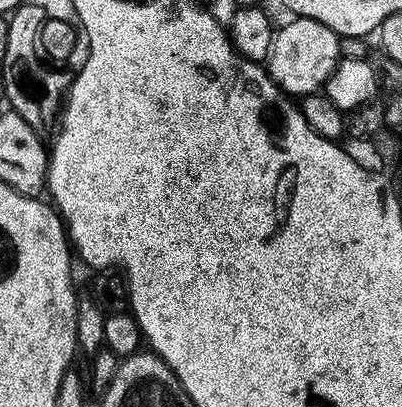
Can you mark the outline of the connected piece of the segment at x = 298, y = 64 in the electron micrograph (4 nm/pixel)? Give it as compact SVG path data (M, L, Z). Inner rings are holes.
M299 16L275 31L266 61L267 73L291 97L319 93L341 61L340 39L328 25Z

